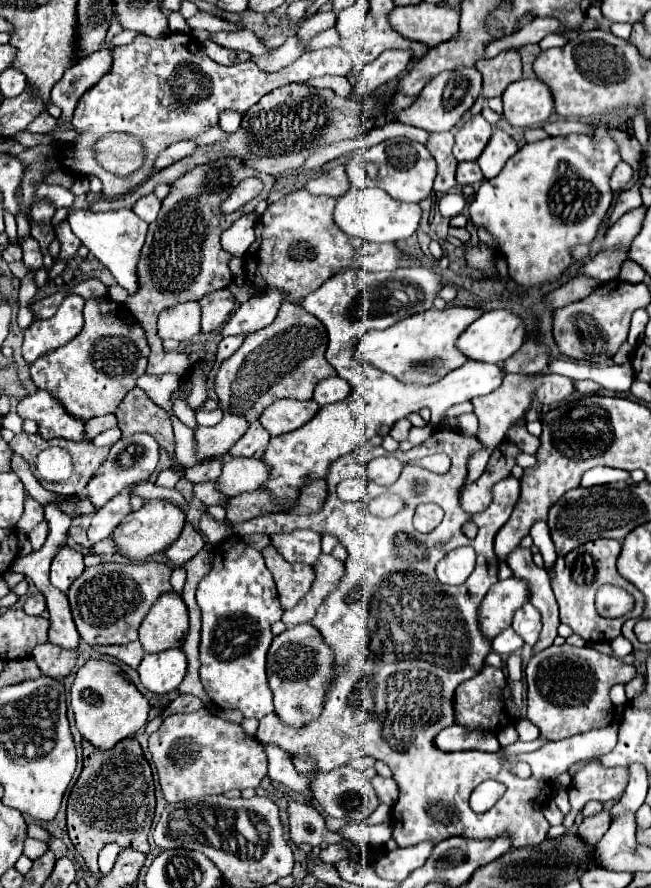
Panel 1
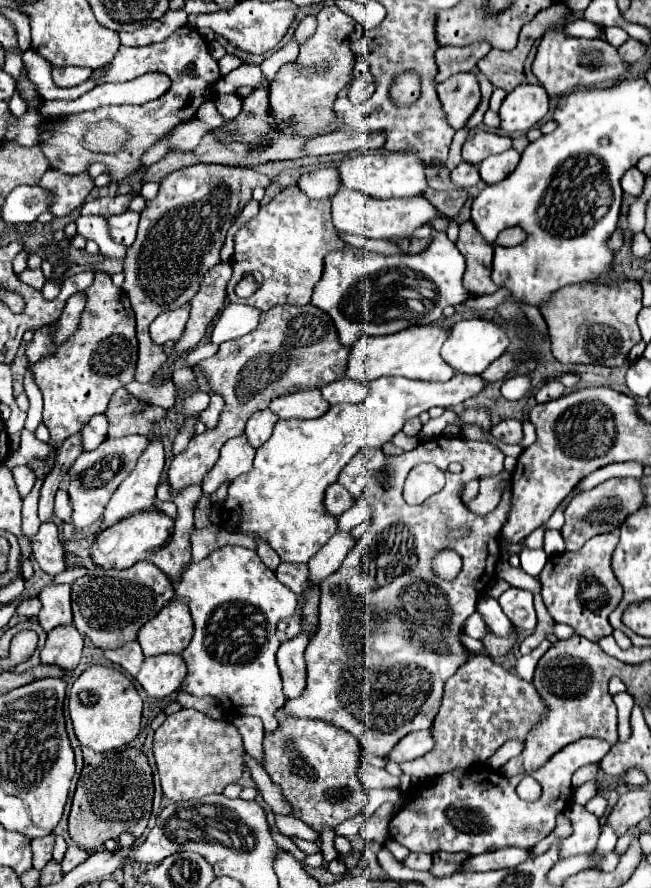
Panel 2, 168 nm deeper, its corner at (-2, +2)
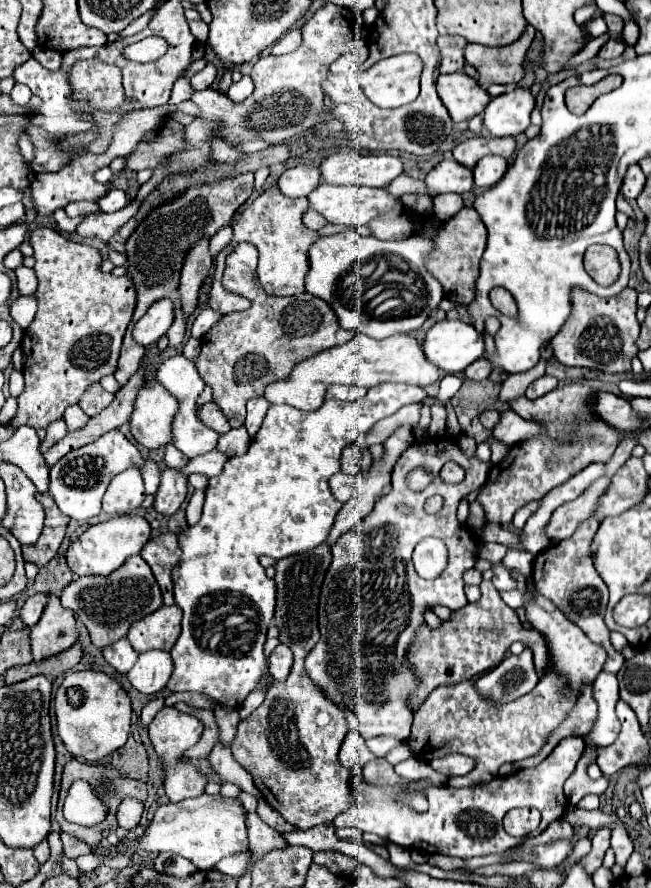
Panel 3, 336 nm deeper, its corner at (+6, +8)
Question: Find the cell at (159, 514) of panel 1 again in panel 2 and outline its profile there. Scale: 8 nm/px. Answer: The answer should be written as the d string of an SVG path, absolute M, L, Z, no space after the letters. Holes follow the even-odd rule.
M160 510L138 512L138 514L118 522L118 524L114 524L108 530L98 534L98 538L92 546L94 564L98 564L100 568L126 570L132 564L136 564L140 560L146 560L158 548L162 548L162 544L166 544L166 540L170 538L172 530L174 530L174 520L166 512L160 512Z

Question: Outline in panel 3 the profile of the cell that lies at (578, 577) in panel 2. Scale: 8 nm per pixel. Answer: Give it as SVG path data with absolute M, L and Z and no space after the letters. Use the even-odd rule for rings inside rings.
M592 516L586 522L582 522L582 526L578 526L578 532L574 532L570 538L562 540L558 546L550 546L544 552L540 552L534 560L532 580L540 594L550 598L568 620L572 620L576 626L580 626L592 642L596 642L598 646L602 646L608 652L604 670L616 674L624 664L624 656L618 650L614 650L614 646L610 642L610 630L604 624L608 588L602 582L602 578L598 576L598 572L594 570L592 556L590 556L590 542L592 542L598 526L600 526L600 520L596 520Z

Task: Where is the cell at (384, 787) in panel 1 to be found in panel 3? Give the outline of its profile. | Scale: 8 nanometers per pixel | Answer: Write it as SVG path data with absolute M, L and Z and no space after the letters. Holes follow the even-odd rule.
M350 718L350 724L348 724L348 734L340 746L340 752L338 752L338 760L344 768L352 768L354 764L366 764L370 760L374 760L376 756L364 746L364 740L362 736L358 734L358 726L356 726L356 720Z

